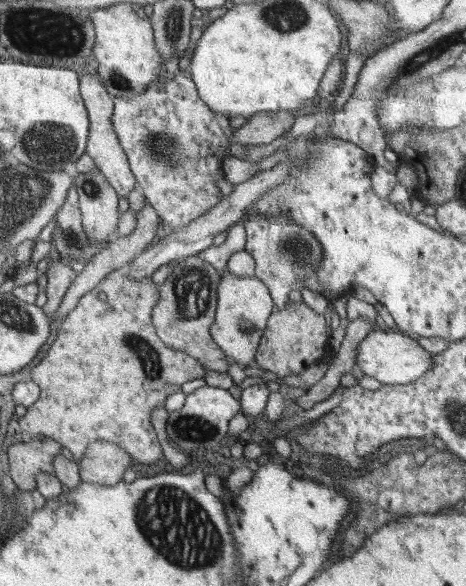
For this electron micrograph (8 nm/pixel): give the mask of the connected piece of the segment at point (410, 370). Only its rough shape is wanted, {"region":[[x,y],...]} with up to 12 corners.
{"region":[[373,329],[357,374],[384,385],[415,382],[434,364],[414,335]]}

